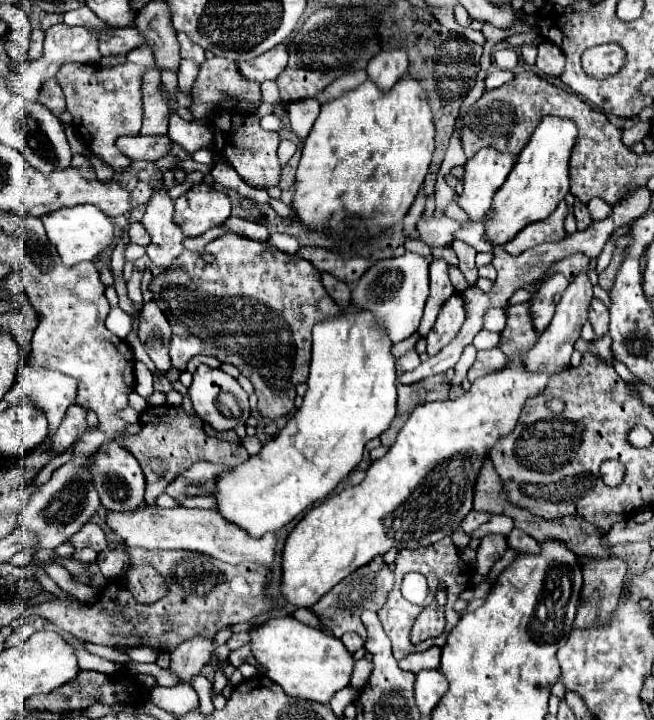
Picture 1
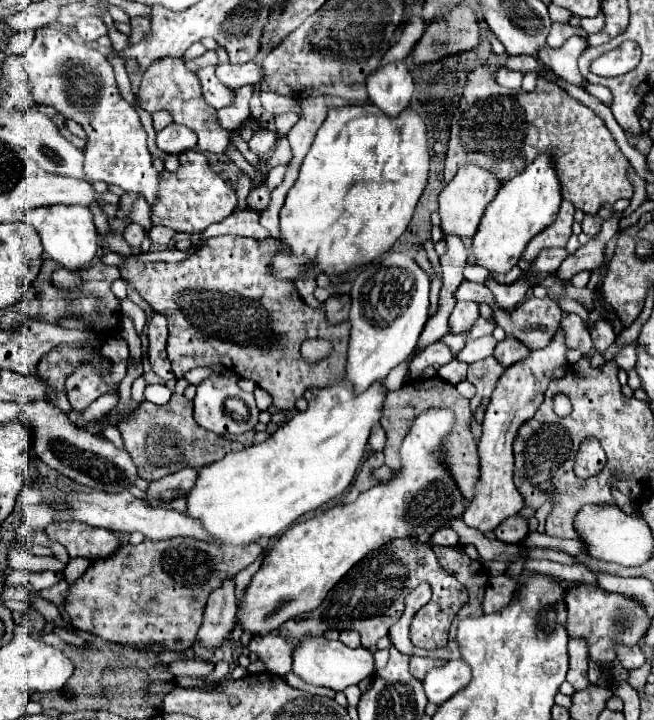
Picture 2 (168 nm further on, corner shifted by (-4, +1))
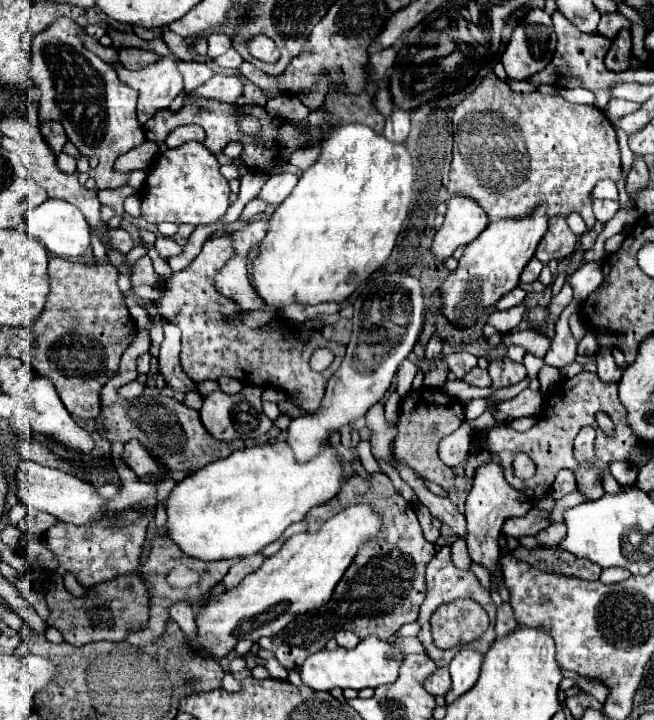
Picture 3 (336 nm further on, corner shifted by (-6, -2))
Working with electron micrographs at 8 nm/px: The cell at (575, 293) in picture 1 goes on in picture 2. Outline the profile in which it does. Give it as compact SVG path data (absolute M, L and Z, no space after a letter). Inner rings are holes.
M555 334L553 342L541 350L535 350L529 354L529 358L509 366L503 376L499 378L491 402L485 410L483 418L483 434L479 440L479 480L473 500L467 504L467 510L463 514L463 520L467 526L477 528L479 532L495 530L505 518L515 516L525 506L525 500L517 486L513 484L513 440L521 426L521 422L527 422L535 412L537 406L543 402L543 394L547 390L547 384L551 380L559 380L565 374L567 360L565 360L565 338L561 334Z

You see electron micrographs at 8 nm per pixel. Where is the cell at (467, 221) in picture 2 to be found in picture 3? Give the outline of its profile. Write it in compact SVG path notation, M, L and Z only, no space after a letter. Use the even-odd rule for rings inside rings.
M455 195L447 201L447 213L441 229L433 239L433 255L445 261L459 245L469 245L487 227L489 219L481 205L465 195Z

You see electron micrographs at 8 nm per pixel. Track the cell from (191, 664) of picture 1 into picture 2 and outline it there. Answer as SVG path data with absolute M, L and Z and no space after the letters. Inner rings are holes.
M235 580L223 582L219 590L213 590L209 596L203 624L199 628L199 642L205 648L219 648L223 638L235 626L235 612L237 612L237 598L235 598Z

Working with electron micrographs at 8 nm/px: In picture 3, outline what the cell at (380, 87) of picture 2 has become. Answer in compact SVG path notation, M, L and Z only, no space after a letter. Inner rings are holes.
M393 103L393 111L385 119L383 135L387 135L387 139L391 139L391 141L403 141L409 135L409 125L411 125L409 111L401 109L397 103Z

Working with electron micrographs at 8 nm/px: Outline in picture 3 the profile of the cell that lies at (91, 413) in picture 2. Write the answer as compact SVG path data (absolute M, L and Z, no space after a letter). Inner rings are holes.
M133 381L133 383L128 383L123 386L119 393L123 398L126 399L137 399L141 393L145 391L145 385L141 385L141 383L137 383L137 381Z

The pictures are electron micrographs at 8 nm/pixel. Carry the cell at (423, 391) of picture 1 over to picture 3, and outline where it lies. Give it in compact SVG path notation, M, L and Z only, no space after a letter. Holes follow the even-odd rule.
M421 387L417 391L411 391L403 397L401 409L399 409L399 421L397 421L397 435L393 439L393 463L413 469L419 477L429 479L437 485L441 485L445 491L455 487L455 473L453 467L445 465L437 455L437 445L443 437L457 431L459 425L465 421L465 411L461 401L449 397L445 391L439 391L435 387Z

